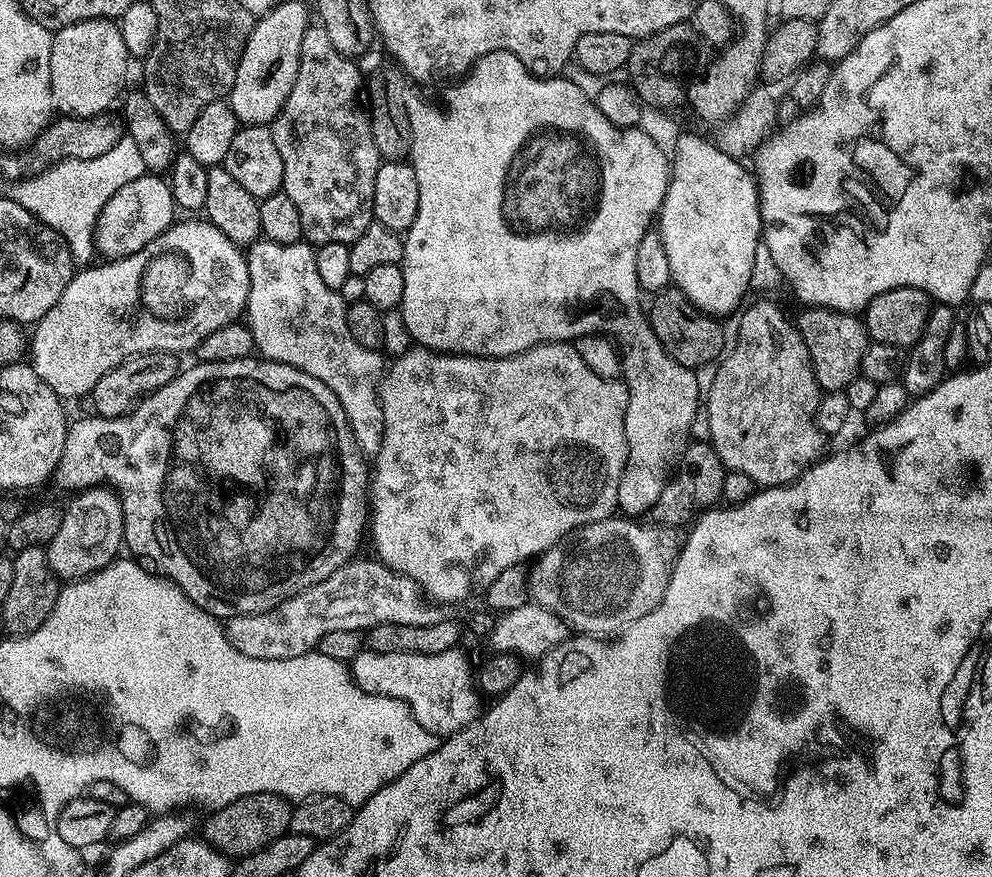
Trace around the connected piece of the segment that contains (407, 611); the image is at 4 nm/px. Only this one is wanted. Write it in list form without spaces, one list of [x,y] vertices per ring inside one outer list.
[[[359,559],[349,560],[334,570],[330,578],[302,590],[294,598],[286,598],[286,602],[269,612],[231,617],[226,624],[226,633],[234,650],[263,660],[298,658],[298,654],[313,651],[322,642],[322,637],[333,630],[360,632],[379,624],[430,626],[446,618],[445,609],[426,602],[409,576],[393,572],[379,559]]]

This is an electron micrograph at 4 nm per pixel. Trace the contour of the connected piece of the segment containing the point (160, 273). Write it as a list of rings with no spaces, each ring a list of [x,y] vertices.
[[[184,218],[181,224],[180,221],[174,222],[165,232],[158,234],[158,238],[146,242],[146,246],[142,246],[142,250],[138,250],[121,260],[100,262],[97,268],[92,267],[85,267],[73,275],[71,282],[66,286],[66,290],[62,290],[62,298],[58,298],[58,302],[54,306],[50,306],[48,313],[36,321],[34,325],[36,333],[31,333],[30,336],[32,369],[36,371],[38,378],[42,378],[42,382],[46,382],[46,386],[50,386],[50,390],[54,390],[56,396],[65,401],[72,400],[75,396],[87,397],[94,390],[94,386],[98,386],[102,374],[110,374],[110,370],[114,370],[114,366],[126,362],[132,356],[141,356],[147,352],[191,353],[200,345],[202,338],[206,338],[206,334],[214,334],[214,330],[239,321],[245,315],[248,306],[250,274],[248,273],[247,255],[241,251],[237,244],[230,242],[230,238],[226,238],[226,234],[222,234],[222,230],[218,230],[218,226],[214,226],[206,218]]]

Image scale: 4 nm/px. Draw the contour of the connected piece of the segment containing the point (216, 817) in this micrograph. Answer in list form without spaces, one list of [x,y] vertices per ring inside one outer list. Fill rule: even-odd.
[[[278,794],[243,796],[226,806],[209,811],[202,839],[216,852],[229,858],[249,856],[265,848],[270,842],[282,838],[292,826],[293,805]]]

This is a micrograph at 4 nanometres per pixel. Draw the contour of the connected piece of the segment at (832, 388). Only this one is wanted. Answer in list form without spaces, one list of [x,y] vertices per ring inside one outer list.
[[[808,306],[803,311],[800,320],[798,316],[798,327],[802,338],[806,342],[806,350],[810,354],[810,362],[817,382],[820,383],[820,387],[825,393],[845,391],[860,376],[862,354],[866,354],[870,343],[868,329],[865,328],[863,319],[859,315],[850,312],[832,312],[828,308]]]

